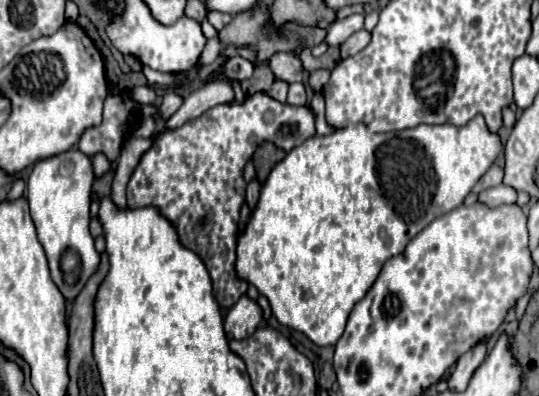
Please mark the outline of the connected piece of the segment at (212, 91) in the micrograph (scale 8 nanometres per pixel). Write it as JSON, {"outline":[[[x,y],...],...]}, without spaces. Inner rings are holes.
{"outline":[[[204,83],[200,89],[192,91],[184,103],[180,105],[180,109],[170,115],[164,123],[164,129],[176,129],[180,125],[184,125],[186,121],[192,121],[196,117],[200,117],[204,111],[212,109],[212,105],[224,103],[224,101],[232,101],[234,99],[234,91],[230,83]]]}

